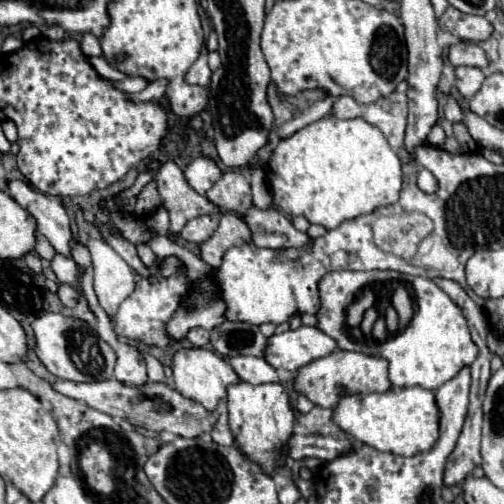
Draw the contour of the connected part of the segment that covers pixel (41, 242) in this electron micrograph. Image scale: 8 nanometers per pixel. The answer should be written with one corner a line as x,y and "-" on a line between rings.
36,233
36,249
34,249
42,259
48,259
50,261
50,257
54,257
54,247
46,241
46,237
42,235
42,233

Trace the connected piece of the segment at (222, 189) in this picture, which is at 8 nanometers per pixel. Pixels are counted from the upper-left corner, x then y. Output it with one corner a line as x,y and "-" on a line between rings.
242,171
224,173
206,193
206,197
222,211
232,211
236,215
246,215
246,209
252,207
250,183

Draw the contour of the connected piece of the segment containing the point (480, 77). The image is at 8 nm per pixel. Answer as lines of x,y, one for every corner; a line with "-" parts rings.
456,67
456,87
460,95
472,99
472,95
480,89
484,81
484,73
478,67

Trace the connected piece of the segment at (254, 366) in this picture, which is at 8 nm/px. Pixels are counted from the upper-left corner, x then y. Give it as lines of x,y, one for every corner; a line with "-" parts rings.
232,357
228,359
228,363
238,373
238,377
246,383
252,383
252,385
280,383
278,371
262,357

